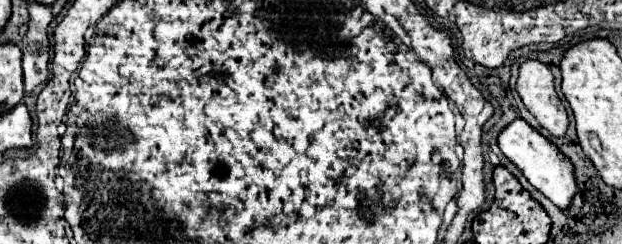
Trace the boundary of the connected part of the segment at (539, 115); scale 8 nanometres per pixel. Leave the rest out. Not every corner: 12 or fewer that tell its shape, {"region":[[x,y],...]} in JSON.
{"region":[[541,61],[519,67],[517,93],[553,137],[569,125],[553,73]]}

